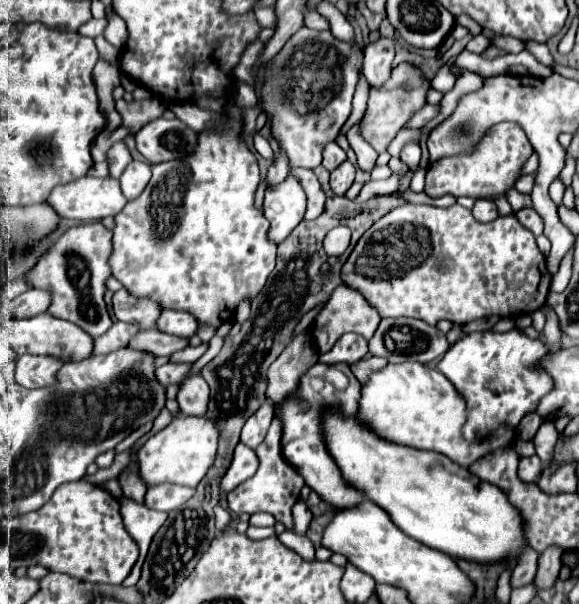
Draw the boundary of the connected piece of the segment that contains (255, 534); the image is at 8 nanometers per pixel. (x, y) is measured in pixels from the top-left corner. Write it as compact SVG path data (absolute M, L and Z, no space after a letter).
M250 526L250 528L248 528L248 532L246 532L246 536L248 536L250 540L260 540L274 535L274 527L257 528L256 526Z

